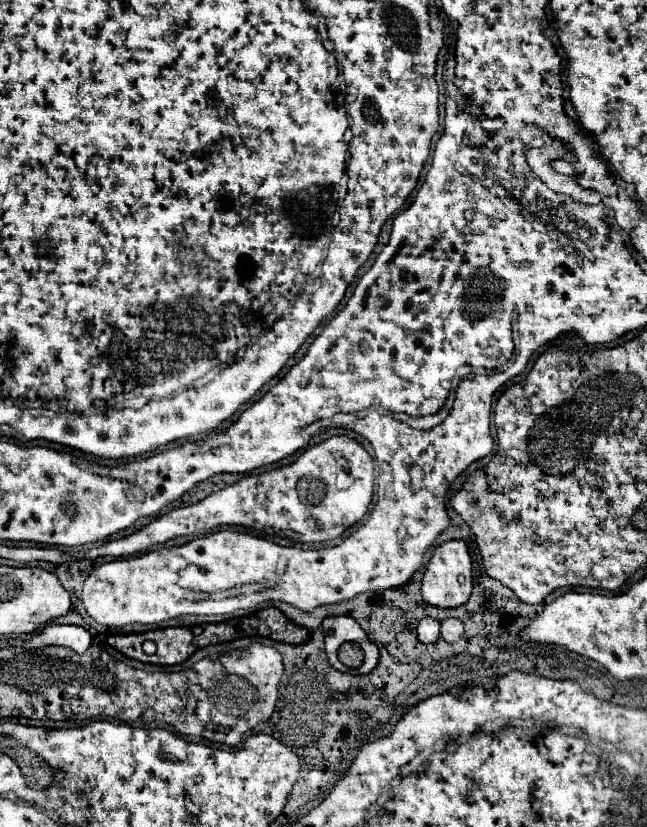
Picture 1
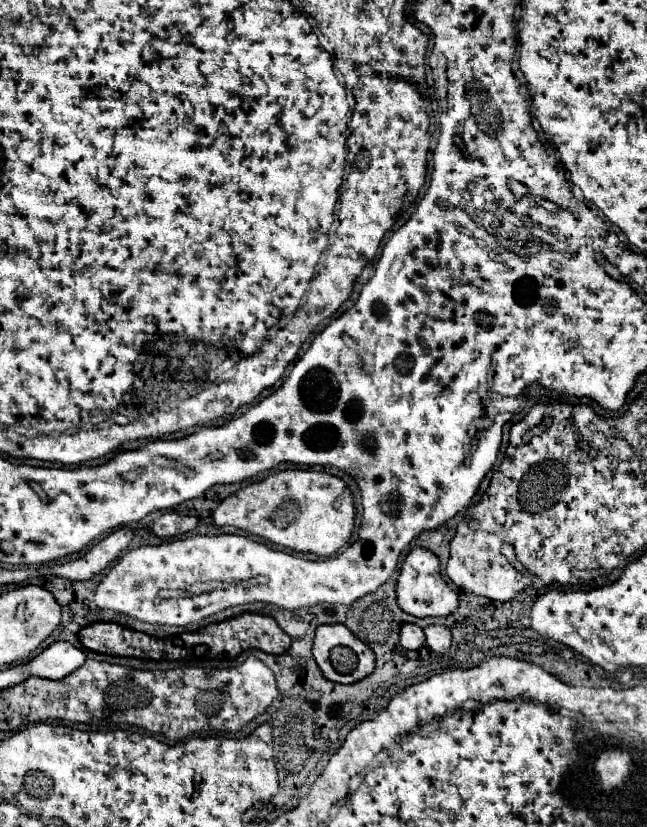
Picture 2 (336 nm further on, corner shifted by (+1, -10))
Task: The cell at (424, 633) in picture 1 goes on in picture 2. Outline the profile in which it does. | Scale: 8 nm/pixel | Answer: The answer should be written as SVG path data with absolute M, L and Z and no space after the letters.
M404 624L402 626L402 630L400 630L400 644L406 650L418 650L424 642L426 642L426 638L424 638L424 632L422 632L420 626L416 626L416 624Z

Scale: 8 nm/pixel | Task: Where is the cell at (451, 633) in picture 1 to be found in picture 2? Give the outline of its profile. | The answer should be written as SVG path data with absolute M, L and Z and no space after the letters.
M428 626L424 628L424 636L426 636L426 644L438 654L450 648L450 630L444 626Z

